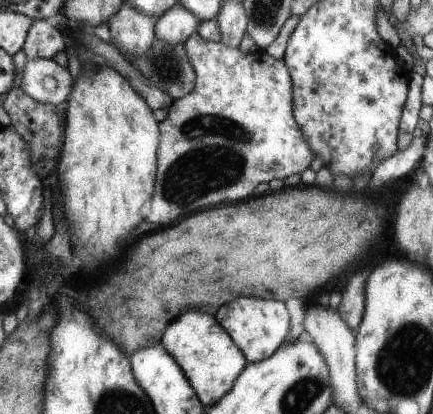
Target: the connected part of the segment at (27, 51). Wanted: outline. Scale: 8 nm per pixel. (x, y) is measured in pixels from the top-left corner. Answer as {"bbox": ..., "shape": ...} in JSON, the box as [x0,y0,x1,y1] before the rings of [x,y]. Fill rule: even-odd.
{"bbox":[22,20,67,60],"shape":[[[33,20],[25,35],[22,52],[28,60],[36,58],[52,59],[58,51],[63,51],[67,43],[55,28],[53,21]]]}

